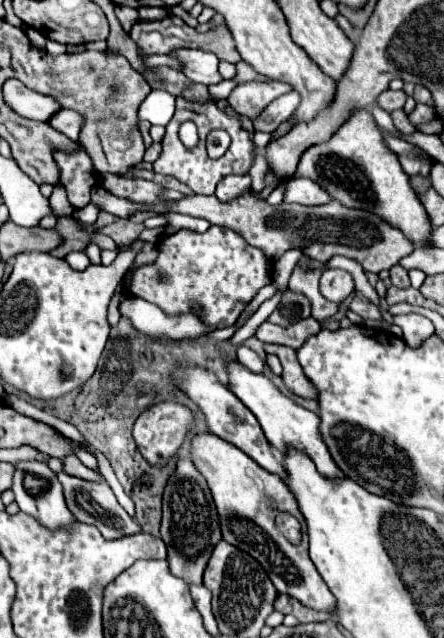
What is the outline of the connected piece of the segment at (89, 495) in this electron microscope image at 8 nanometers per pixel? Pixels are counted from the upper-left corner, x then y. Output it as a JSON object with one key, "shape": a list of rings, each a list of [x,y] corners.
{"shape":[[[58,472],[58,480],[60,480],[62,490],[64,490],[66,506],[70,508],[72,516],[78,522],[96,526],[100,530],[100,534],[104,538],[108,538],[108,540],[116,540],[116,538],[122,538],[122,536],[130,536],[130,534],[140,532],[140,524],[126,514],[126,510],[118,504],[112,488],[104,480],[102,482],[88,482],[88,480],[76,478],[76,476],[68,476],[66,472]]]}

